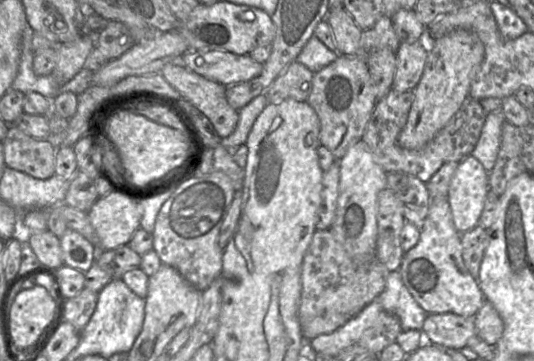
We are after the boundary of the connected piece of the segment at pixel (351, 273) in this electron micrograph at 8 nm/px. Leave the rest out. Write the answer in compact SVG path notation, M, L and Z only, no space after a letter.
M316 230L304 255L301 271L301 298L298 318L306 342L330 334L358 315L385 289L388 271L375 257L367 264L355 263L329 230Z

